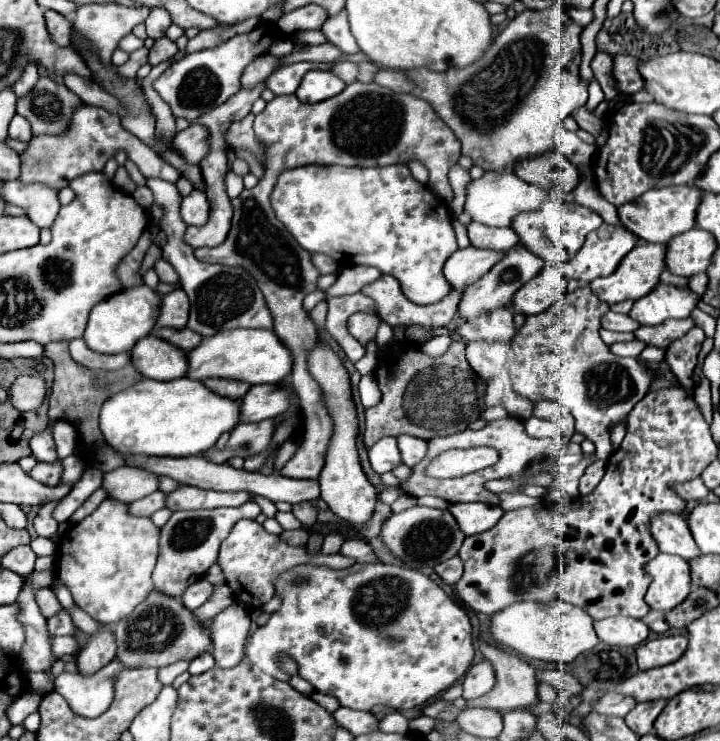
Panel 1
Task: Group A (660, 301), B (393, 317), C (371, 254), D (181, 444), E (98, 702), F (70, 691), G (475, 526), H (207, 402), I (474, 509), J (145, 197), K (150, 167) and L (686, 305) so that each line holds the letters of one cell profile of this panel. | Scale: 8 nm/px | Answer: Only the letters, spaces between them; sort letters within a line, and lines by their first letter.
A L
B
C
D H
E F
G I
J
K

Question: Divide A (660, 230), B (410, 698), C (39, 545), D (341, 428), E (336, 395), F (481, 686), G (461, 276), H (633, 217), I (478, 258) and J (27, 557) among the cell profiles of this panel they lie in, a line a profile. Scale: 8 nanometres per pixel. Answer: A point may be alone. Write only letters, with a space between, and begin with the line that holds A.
A H
B
C
D E
F
G I
J

